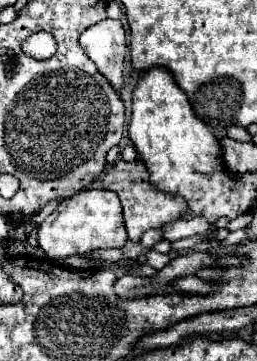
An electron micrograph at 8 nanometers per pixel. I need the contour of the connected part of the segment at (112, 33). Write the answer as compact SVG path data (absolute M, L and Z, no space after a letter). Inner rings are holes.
M104 19L88 27L80 35L80 45L86 55L96 63L98 71L110 79L112 87L120 91L122 87L122 65L126 55L124 27L118 19Z

